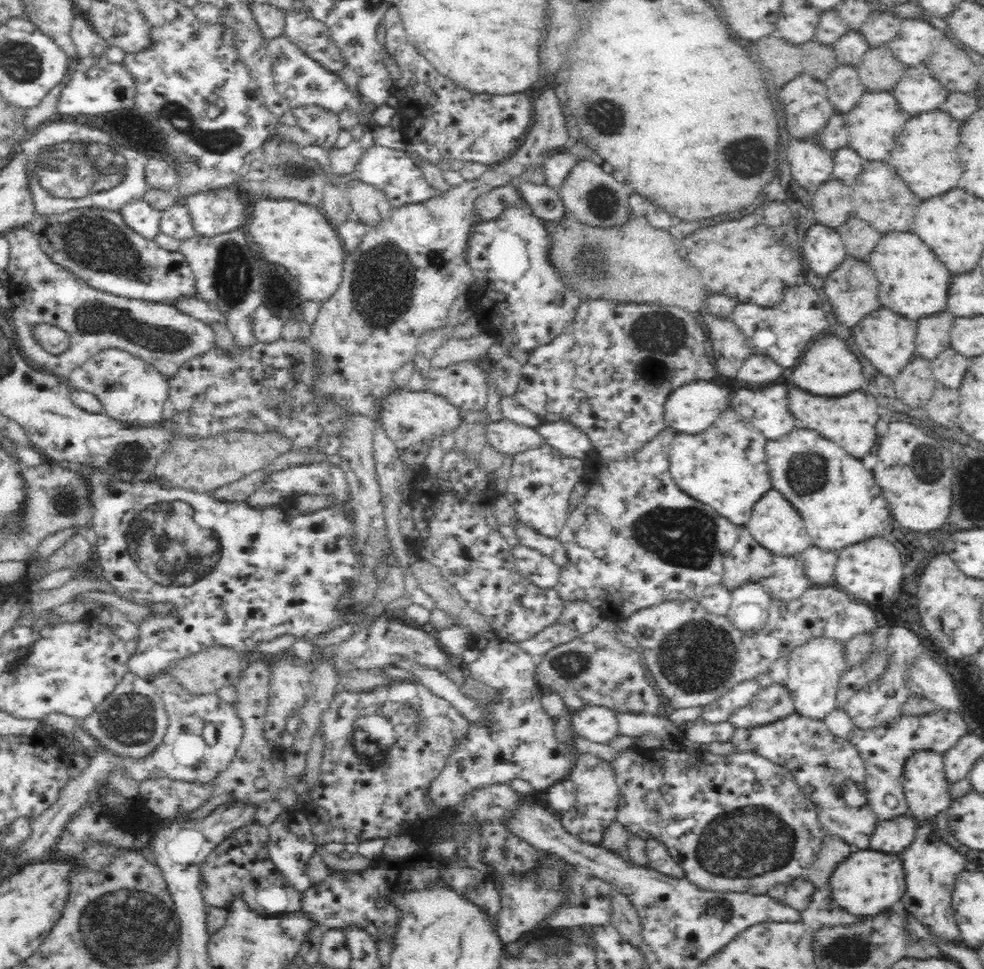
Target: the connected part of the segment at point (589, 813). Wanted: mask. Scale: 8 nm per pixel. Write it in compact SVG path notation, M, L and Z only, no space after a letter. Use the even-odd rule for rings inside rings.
M591 753L576 754L568 778L576 785L577 797L567 811L559 814L560 820L570 833L580 835L584 841L600 843L602 829L616 818L615 812L619 804L620 787L616 782L614 765Z

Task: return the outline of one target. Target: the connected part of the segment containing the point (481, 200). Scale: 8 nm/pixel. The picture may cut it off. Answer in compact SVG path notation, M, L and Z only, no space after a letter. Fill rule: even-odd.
M515 183L494 187L488 192L482 193L476 198L474 205L477 218L482 223L500 218L506 208L526 209L529 213L532 213L532 207L518 193Z

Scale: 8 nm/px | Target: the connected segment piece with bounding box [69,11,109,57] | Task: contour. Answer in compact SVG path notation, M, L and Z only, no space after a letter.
M75 12L69 35L76 47L78 57L105 56L109 45L99 34L96 34L85 15Z

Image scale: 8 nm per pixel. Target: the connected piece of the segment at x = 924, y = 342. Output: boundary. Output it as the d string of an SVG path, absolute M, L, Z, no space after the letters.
M938 316L918 320L918 326L916 326L916 350L924 358L932 360L950 346L949 324L944 328L944 324L938 320Z

